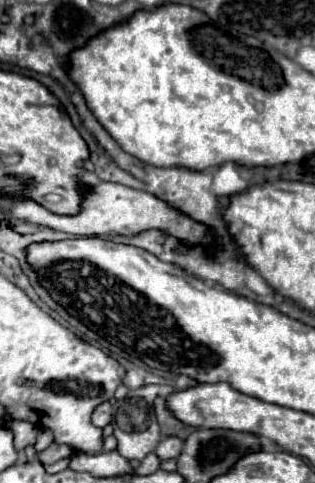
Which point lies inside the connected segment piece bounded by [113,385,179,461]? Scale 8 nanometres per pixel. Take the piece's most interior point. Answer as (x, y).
(136, 429)

